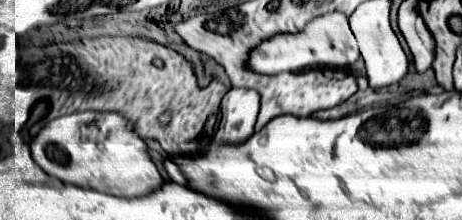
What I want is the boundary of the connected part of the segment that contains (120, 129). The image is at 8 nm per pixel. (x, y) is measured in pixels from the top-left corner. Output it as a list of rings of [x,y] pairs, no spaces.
[[[75,112],[67,114],[61,118],[55,118],[49,122],[31,142],[31,156],[33,160],[51,176],[69,182],[69,184],[79,184],[83,188],[91,188],[97,192],[121,196],[121,198],[137,198],[137,196],[147,196],[153,190],[157,190],[165,180],[157,164],[153,162],[147,144],[143,138],[137,134],[135,124],[121,116],[119,112]]]

